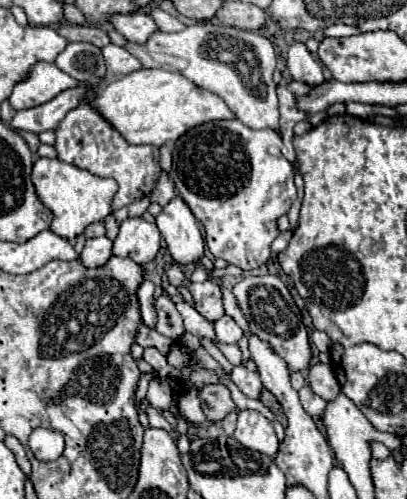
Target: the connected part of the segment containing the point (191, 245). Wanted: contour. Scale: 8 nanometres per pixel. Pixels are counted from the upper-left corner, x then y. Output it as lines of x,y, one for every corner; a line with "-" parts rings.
174,196
156,216
156,226
168,244
168,250
178,264
198,262
204,254
204,240
188,204

